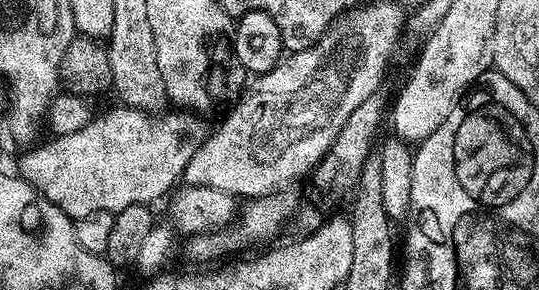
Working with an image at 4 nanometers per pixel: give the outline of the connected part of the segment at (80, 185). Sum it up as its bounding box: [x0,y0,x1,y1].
[25,108,209,219]

